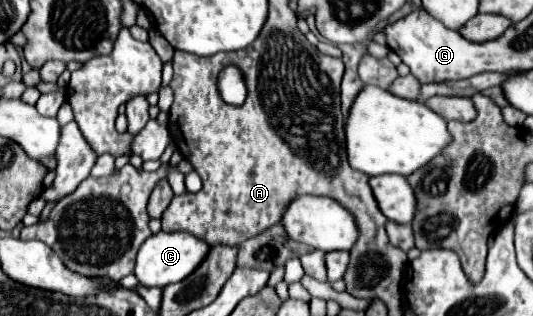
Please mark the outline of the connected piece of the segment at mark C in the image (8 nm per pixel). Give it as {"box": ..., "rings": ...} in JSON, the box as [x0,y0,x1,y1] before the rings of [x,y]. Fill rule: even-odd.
{"box":[135,231,209,287],"rings":[[[159,231],[141,245],[137,263],[135,263],[135,277],[145,287],[165,287],[169,283],[177,283],[177,281],[185,279],[203,261],[207,251],[209,251],[209,245],[191,233]]]}

